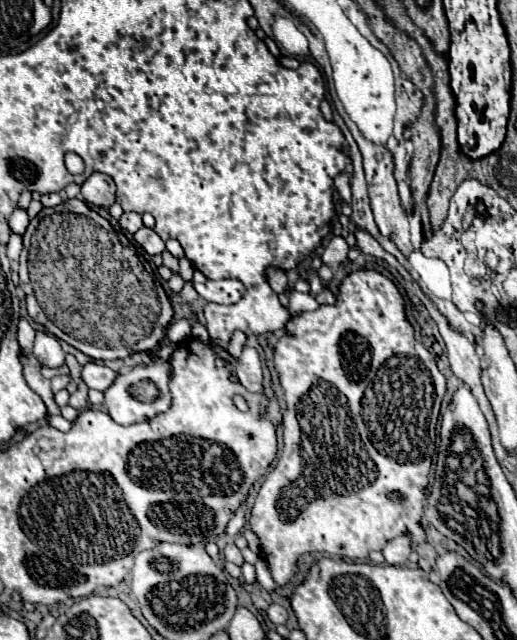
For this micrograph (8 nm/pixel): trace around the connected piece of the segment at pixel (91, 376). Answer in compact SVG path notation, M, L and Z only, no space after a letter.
M89 361L83 365L83 373L81 373L83 381L91 387L91 389L97 389L97 391L105 391L113 379L117 377L117 373L101 363L95 363L95 361Z

